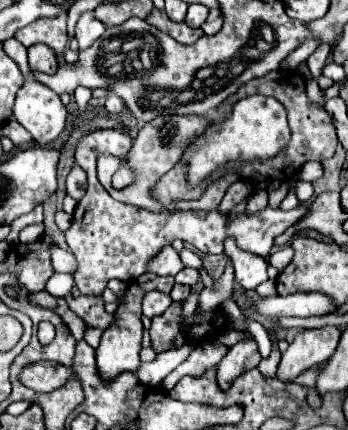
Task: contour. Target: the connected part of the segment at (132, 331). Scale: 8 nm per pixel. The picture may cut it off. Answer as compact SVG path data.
M145 272L141 278L137 278L137 280L133 280L133 282L129 284L129 290L125 292L123 300L119 302L119 306L117 306L117 310L115 310L115 314L113 314L115 320L113 320L113 324L103 332L101 344L99 344L97 352L95 352L95 354L97 354L97 368L99 368L103 380L113 380L117 374L121 374L121 372L125 372L125 370L135 372L135 370L139 368L139 364L141 364L141 360L139 360L139 350L141 350L141 334L143 334L143 324L141 324L141 316L143 316L143 312L141 312L141 300L143 300L143 296L145 296L147 292L151 292L151 290L159 290L159 292L163 292L163 294L169 294L171 288L173 288L173 284L175 284L175 280L173 280L171 276L157 276L157 274L149 274L149 272Z

